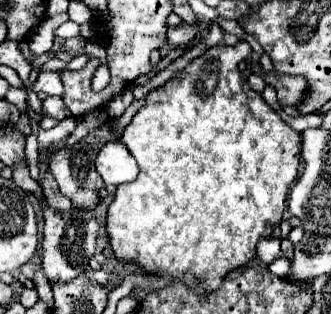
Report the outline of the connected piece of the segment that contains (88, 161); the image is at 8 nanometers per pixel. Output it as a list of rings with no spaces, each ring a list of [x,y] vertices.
[[[104,124],[102,128],[90,132],[84,140],[80,140],[78,144],[74,144],[72,148],[62,148],[62,150],[56,150],[50,158],[50,172],[52,176],[56,178],[58,182],[58,188],[64,196],[68,196],[72,200],[72,206],[76,208],[82,208],[82,210],[94,210],[98,204],[100,204],[100,190],[105,186],[101,176],[94,170],[94,158],[98,154],[98,150],[114,140],[114,136],[110,134],[108,130],[110,124]]]

